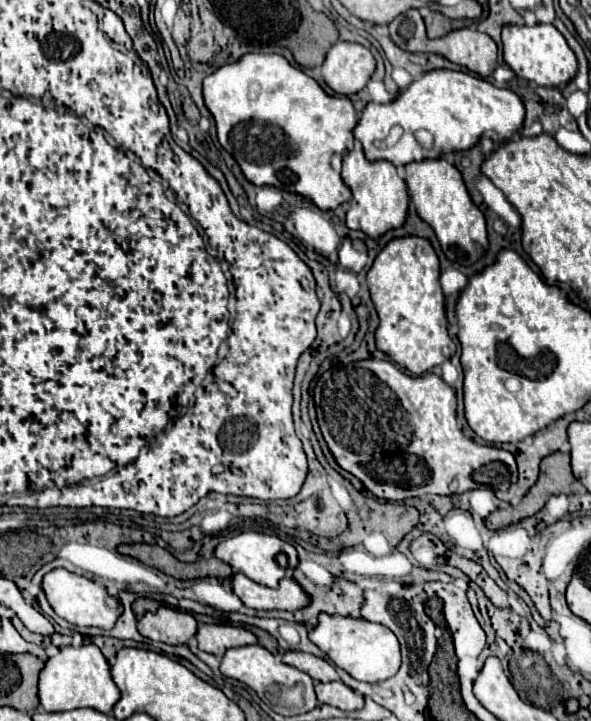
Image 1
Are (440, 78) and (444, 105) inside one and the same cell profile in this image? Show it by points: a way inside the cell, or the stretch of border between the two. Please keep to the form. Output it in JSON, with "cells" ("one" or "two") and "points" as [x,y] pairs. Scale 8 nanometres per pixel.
{"cells":"one","points":[[438,92]]}

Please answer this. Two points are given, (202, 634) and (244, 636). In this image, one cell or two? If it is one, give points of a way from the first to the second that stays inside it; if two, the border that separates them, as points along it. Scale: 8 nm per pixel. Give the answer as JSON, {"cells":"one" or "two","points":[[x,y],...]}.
{"cells":"one","points":[[223,633]]}

